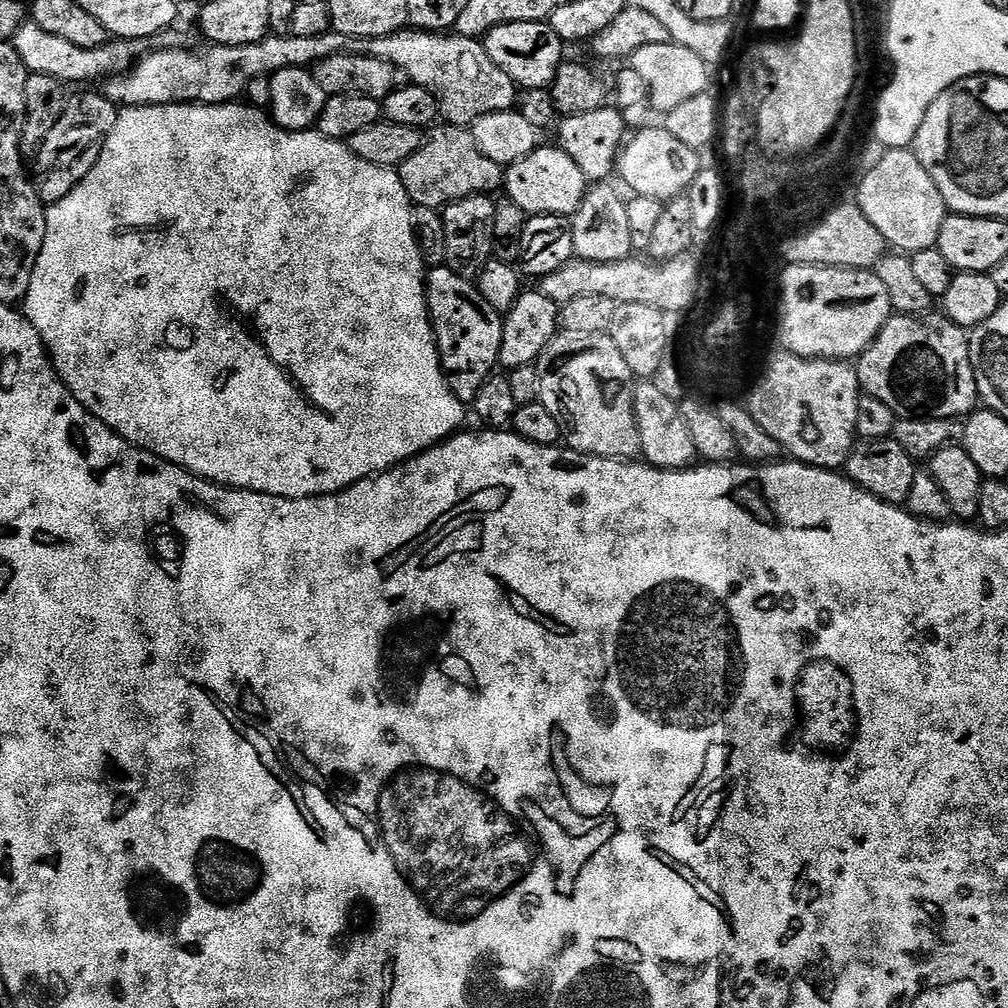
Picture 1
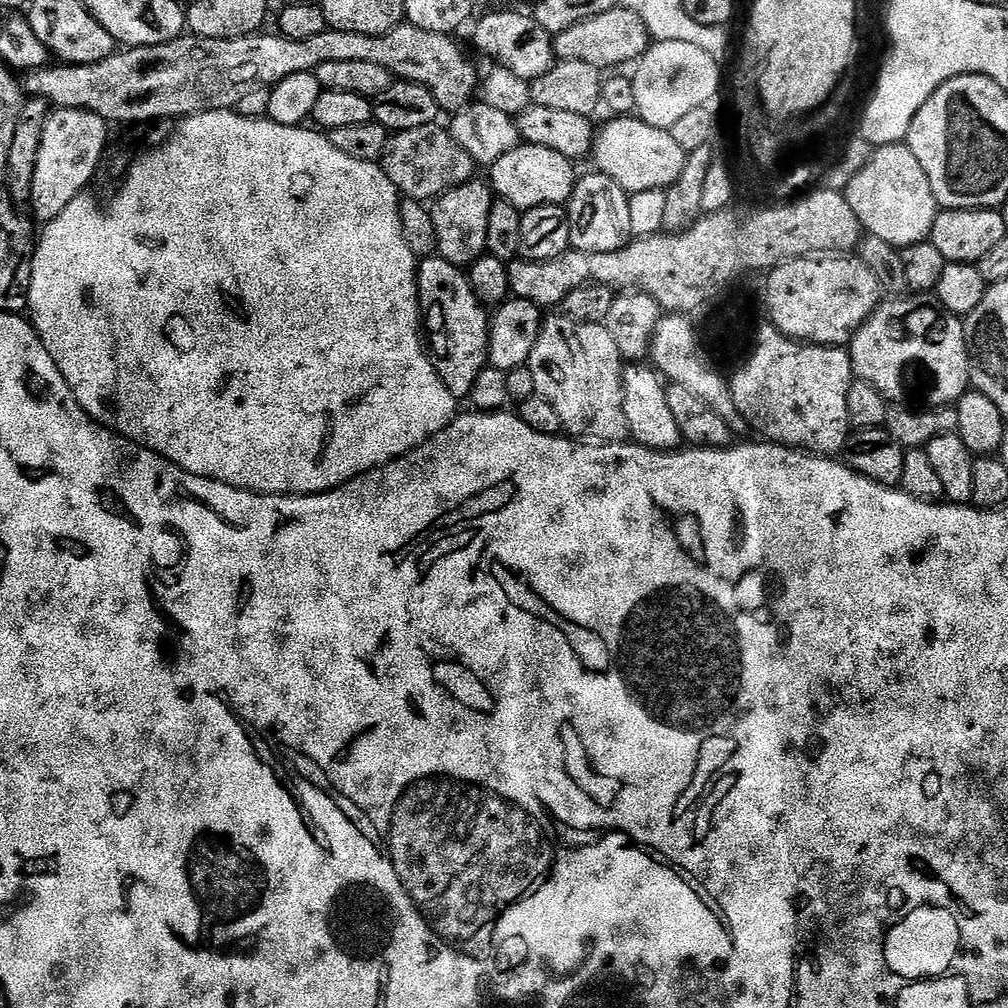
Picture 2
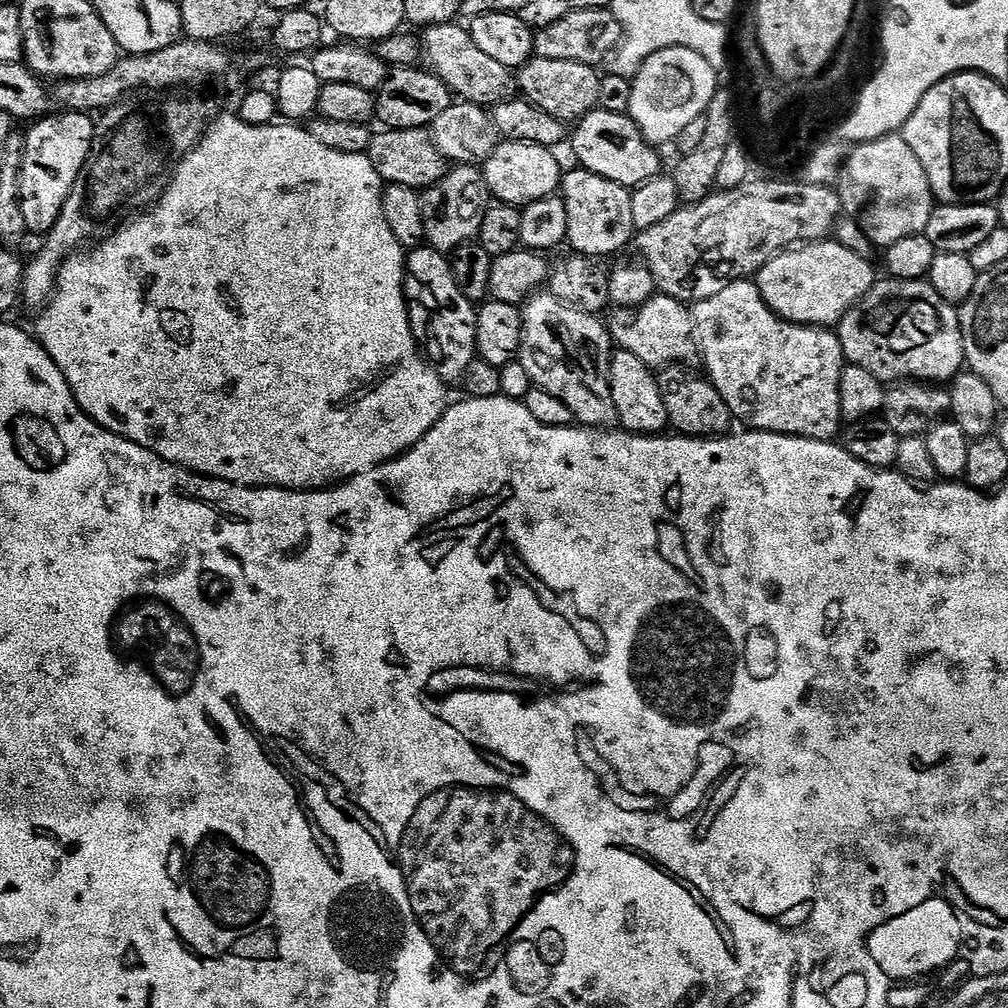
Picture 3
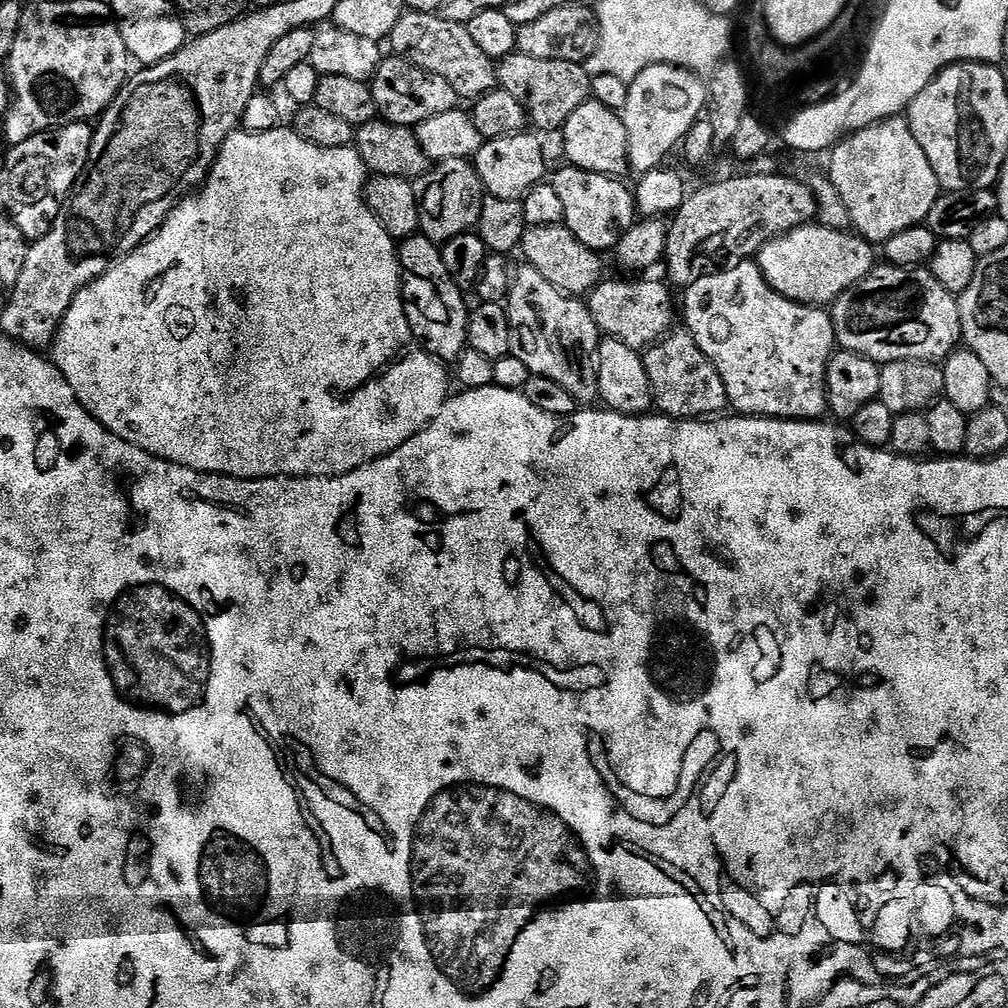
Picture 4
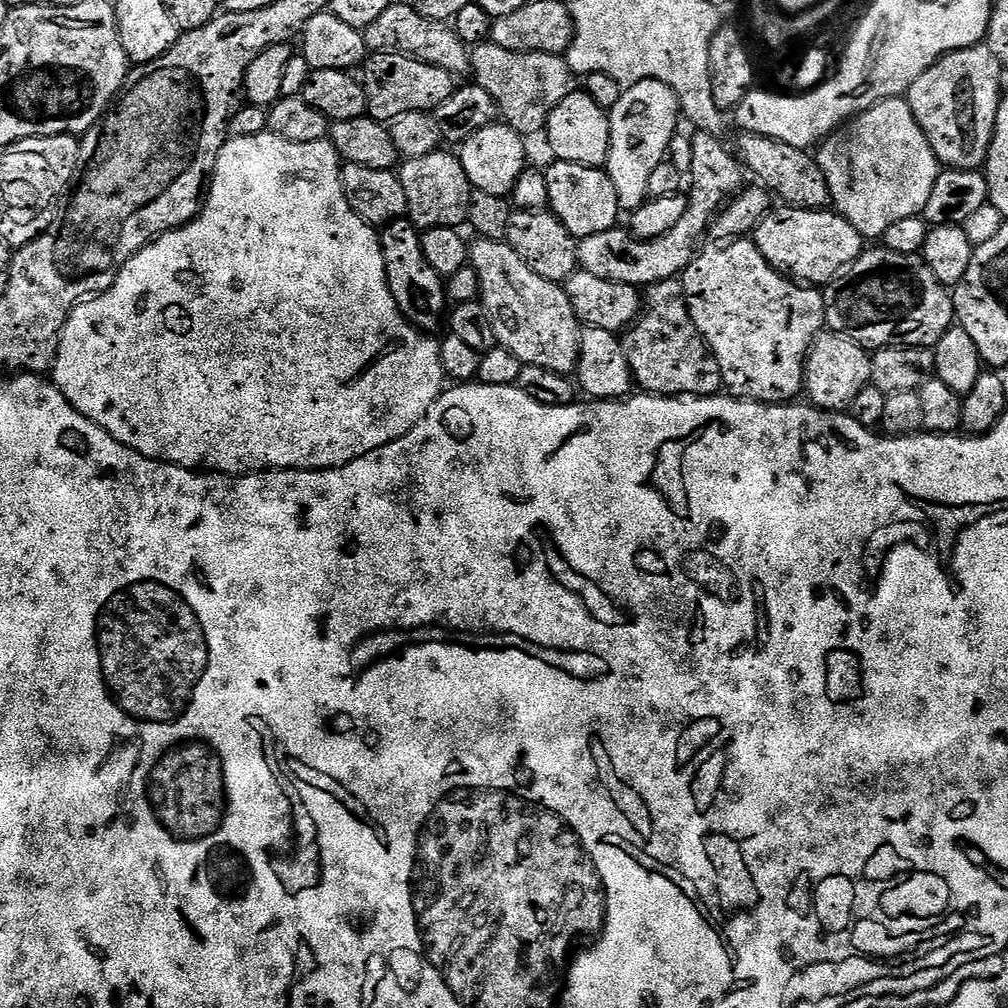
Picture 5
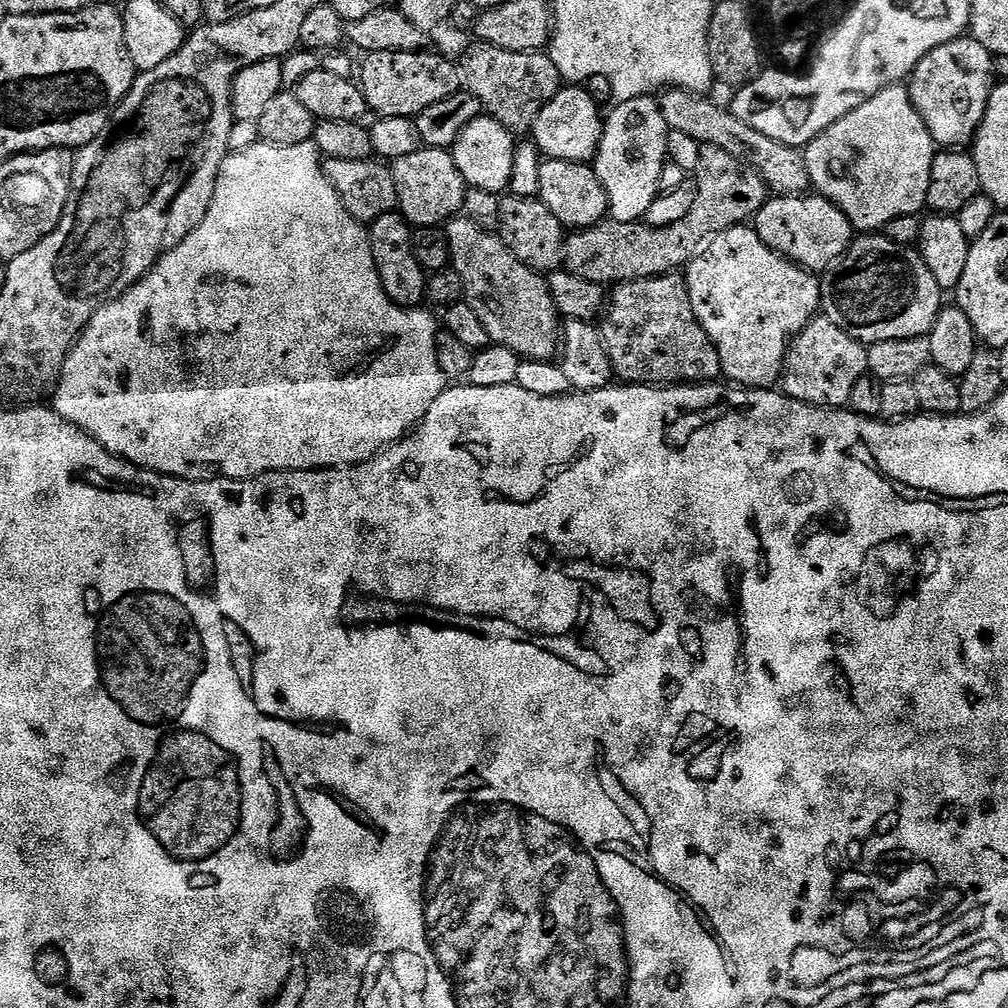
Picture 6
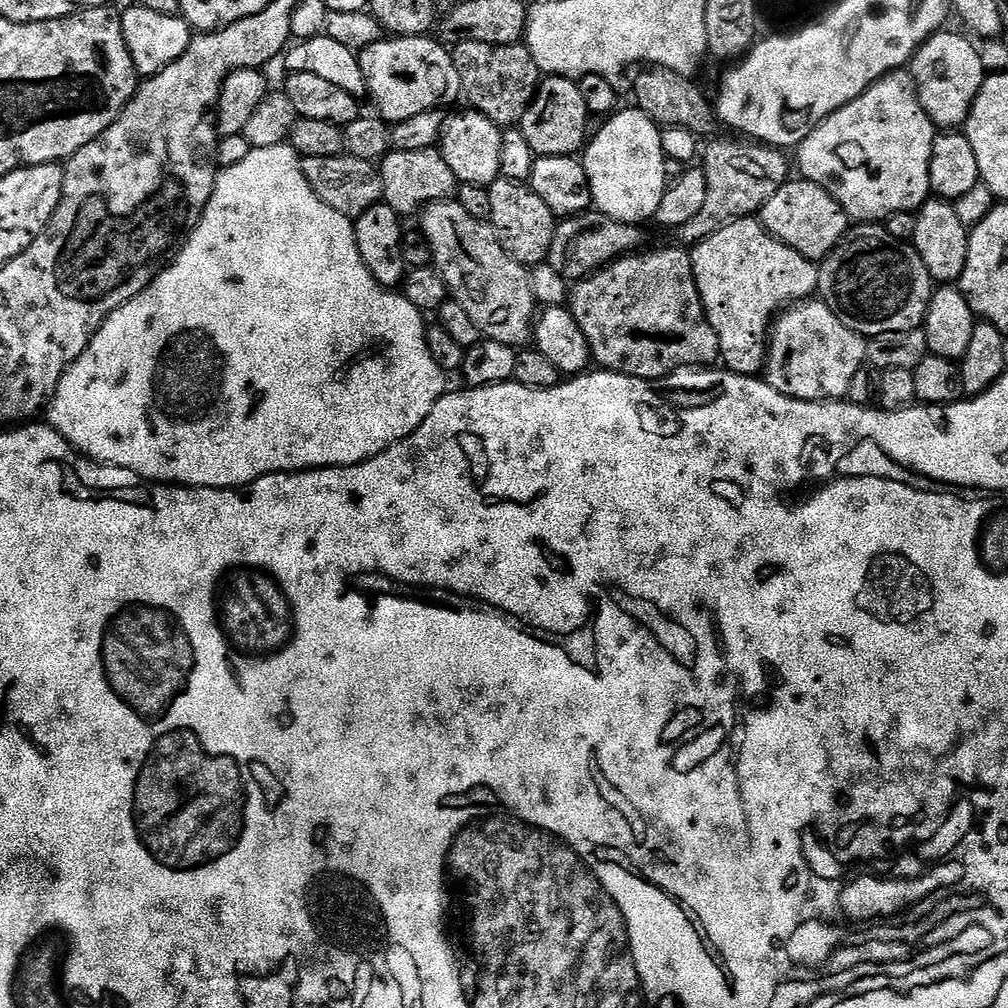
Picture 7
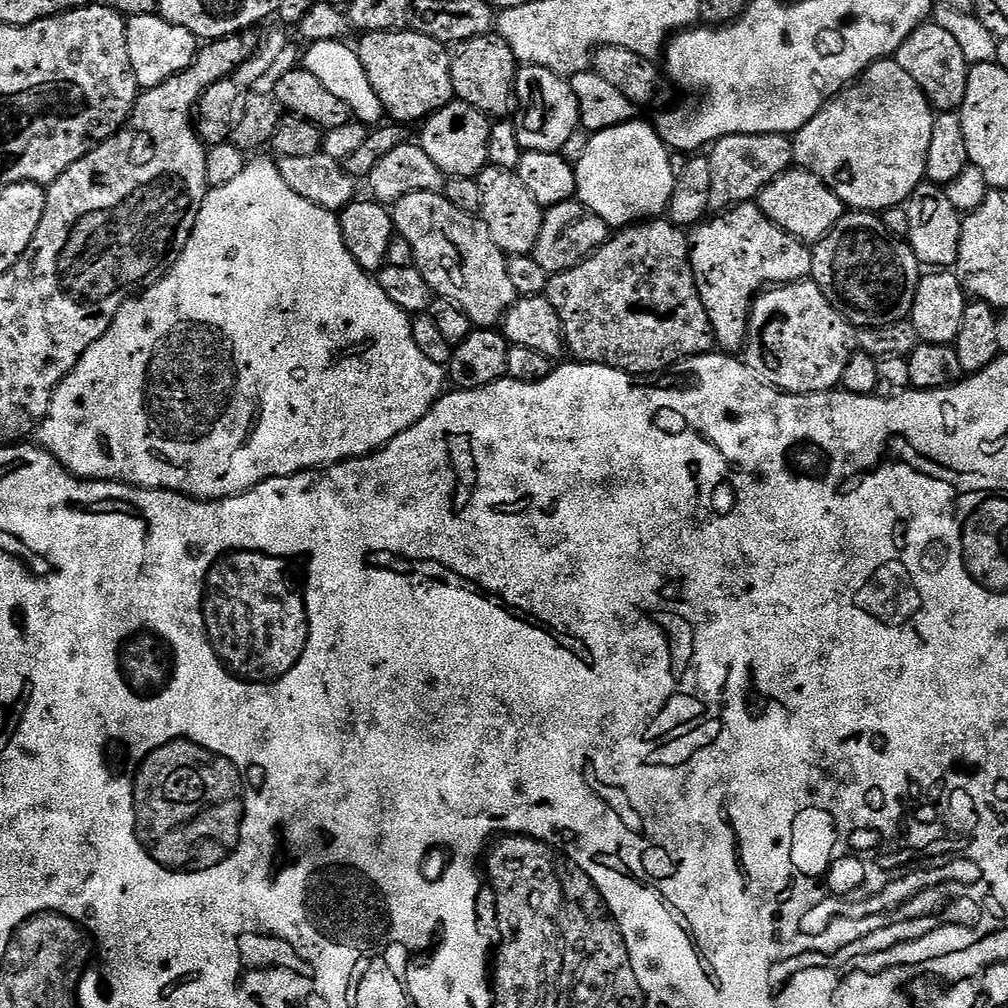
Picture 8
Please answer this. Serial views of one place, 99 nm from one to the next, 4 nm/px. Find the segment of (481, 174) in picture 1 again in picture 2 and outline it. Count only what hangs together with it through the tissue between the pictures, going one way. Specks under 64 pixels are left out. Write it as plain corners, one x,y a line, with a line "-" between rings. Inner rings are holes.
439,123
418,126
414,130
397,132
391,137
390,143
382,157
382,167
385,174
394,182
394,186
407,199
421,202
432,202
444,192
448,192
454,186
464,184
477,175
478,165
474,158
452,137
447,127
440,128

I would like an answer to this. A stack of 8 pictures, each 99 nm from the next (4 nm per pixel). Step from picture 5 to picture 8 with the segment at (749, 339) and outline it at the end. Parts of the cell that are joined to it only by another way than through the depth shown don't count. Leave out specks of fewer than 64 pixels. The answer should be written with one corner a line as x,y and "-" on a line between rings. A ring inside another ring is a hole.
756,202
737,204
697,224
690,232
690,247
702,306
706,306
717,345
728,354
743,349
752,302
761,292
769,286
798,284
812,274
812,248
774,226

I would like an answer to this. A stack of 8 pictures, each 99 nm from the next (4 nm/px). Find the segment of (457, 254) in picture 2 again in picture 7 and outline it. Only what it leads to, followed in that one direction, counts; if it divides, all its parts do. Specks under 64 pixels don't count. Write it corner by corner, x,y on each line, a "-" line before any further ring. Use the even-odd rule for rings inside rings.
439,147
426,150
395,150
379,161
383,203
390,206
390,210
397,212
402,218
415,217
423,213
430,204
448,202
457,195
458,181
454,170
446,166
446,158
441,154

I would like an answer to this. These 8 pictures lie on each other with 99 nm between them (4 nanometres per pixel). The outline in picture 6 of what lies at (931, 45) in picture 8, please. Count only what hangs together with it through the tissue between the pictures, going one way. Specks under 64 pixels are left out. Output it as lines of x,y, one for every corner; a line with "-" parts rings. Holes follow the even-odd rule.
965,34
959,40
951,40
938,46
913,70
907,90
912,95
912,105
919,110
924,124
930,130
933,141
948,150
960,150
971,145
976,138
982,118
988,109
988,99
994,87
994,57
982,46
982,42

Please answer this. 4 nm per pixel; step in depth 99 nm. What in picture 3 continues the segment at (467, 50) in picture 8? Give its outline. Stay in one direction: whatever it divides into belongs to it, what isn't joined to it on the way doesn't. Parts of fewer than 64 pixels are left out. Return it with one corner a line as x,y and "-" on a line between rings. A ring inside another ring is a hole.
533,58
519,69
518,88
523,99
538,106
538,110
546,110
546,114
565,122
576,122
597,107
601,77
601,73
591,64

